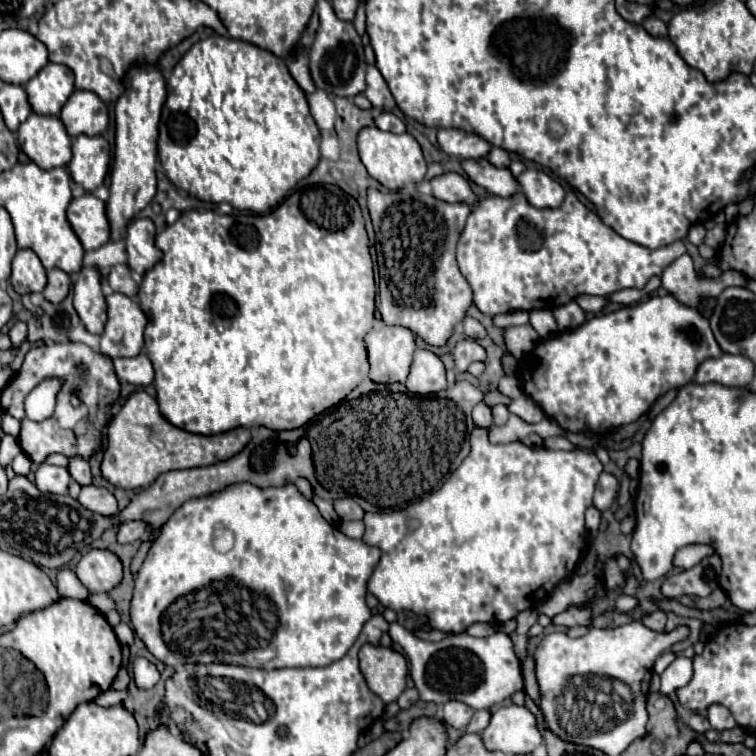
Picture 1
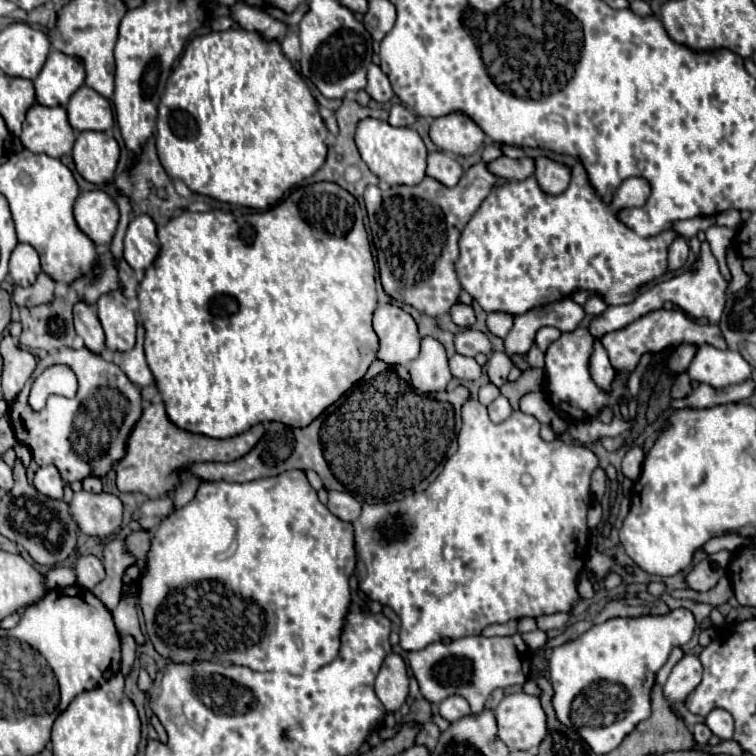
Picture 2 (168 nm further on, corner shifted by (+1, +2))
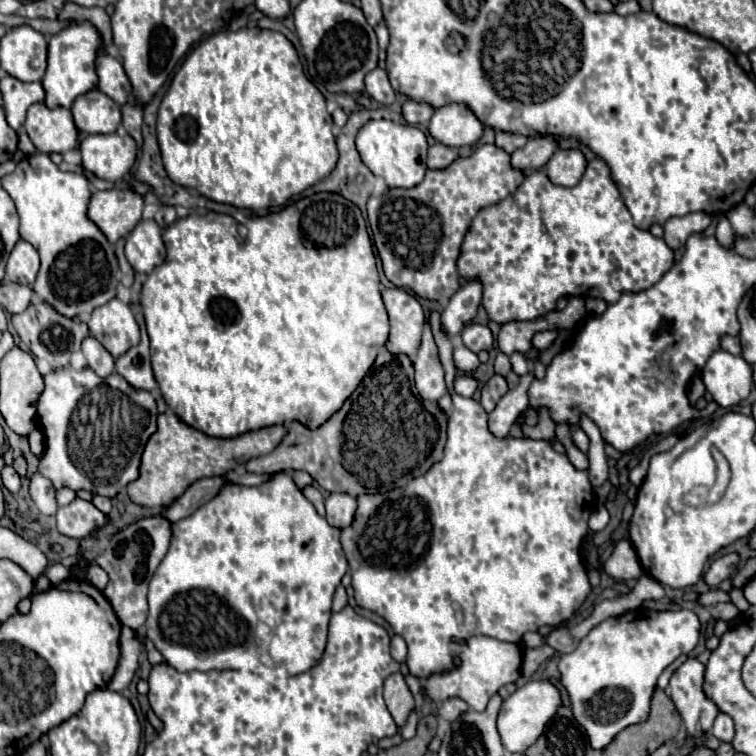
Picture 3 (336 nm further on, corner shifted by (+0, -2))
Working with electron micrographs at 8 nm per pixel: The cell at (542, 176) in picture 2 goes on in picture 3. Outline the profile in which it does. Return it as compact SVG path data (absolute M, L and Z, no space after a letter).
M575 148L557 150L545 166L551 182L555 182L559 186L577 184L583 176L585 168L587 168L587 158L581 150L575 150Z

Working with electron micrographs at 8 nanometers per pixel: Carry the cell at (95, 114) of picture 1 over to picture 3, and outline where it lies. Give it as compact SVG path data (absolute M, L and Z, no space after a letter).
M93 88L73 102L75 126L85 134L111 134L121 124L121 110L109 96Z

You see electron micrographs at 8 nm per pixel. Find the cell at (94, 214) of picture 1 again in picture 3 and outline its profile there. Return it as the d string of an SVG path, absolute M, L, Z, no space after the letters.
M131 188L95 192L89 202L89 218L101 228L111 244L125 238L141 220L143 196Z

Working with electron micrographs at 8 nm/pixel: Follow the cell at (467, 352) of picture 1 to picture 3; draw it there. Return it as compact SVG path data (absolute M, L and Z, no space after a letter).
M467 324L461 332L463 336L463 342L469 350L473 352L479 352L479 350L489 350L493 346L493 334L489 330L489 326L483 326L483 324Z

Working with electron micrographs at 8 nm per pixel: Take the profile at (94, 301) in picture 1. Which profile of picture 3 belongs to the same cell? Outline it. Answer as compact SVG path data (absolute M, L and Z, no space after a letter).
M89 336L89 338L83 340L83 354L85 354L87 362L89 362L89 368L93 372L97 372L97 376L107 378L109 374L115 372L115 368L113 368L113 364L115 364L113 356L95 338Z

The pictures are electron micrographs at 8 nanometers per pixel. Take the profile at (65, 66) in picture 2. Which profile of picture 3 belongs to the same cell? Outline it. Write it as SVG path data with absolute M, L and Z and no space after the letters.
M71 22L61 32L53 34L49 40L49 54L47 54L47 72L41 80L47 98L45 104L49 108L63 106L71 108L73 100L97 86L97 72L95 72L95 60L97 52L101 50L103 40L99 30L91 22Z

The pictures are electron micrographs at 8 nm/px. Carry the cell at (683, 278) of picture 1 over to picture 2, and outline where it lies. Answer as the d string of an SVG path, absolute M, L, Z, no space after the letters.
M682 236L676 238L672 242L672 246L668 248L668 272L684 268L686 262L688 262L688 254L690 254L690 250L688 250L686 240Z

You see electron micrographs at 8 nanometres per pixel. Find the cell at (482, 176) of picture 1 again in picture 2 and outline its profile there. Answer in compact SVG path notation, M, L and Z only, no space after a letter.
M500 156L492 162L488 162L488 170L504 180L526 180L528 176L534 174L534 160L532 158L522 158L522 160L512 160L508 156Z

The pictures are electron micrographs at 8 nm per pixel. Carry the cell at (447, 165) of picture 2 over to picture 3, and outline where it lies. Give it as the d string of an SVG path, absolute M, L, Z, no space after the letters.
M433 144L433 146L429 146L429 156L427 156L427 166L429 168L445 168L445 166L449 166L453 160L455 160L455 150L453 148L449 148L449 146L445 146L445 144Z

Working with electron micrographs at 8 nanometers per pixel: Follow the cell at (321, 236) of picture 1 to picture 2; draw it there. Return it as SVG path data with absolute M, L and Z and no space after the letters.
M316 182L312 186L296 188L286 200L266 212L248 214L242 226L232 214L222 210L190 212L184 210L166 226L158 228L160 256L146 270L138 286L140 322L146 330L144 350L148 366L156 378L168 418L182 430L204 434L210 438L230 438L246 432L260 422L282 422L288 426L308 426L330 404L334 404L352 384L356 384L376 358L378 338L372 330L372 314L376 310L376 282L374 257L370 252L368 234L362 222L362 210L356 198L334 182Z

